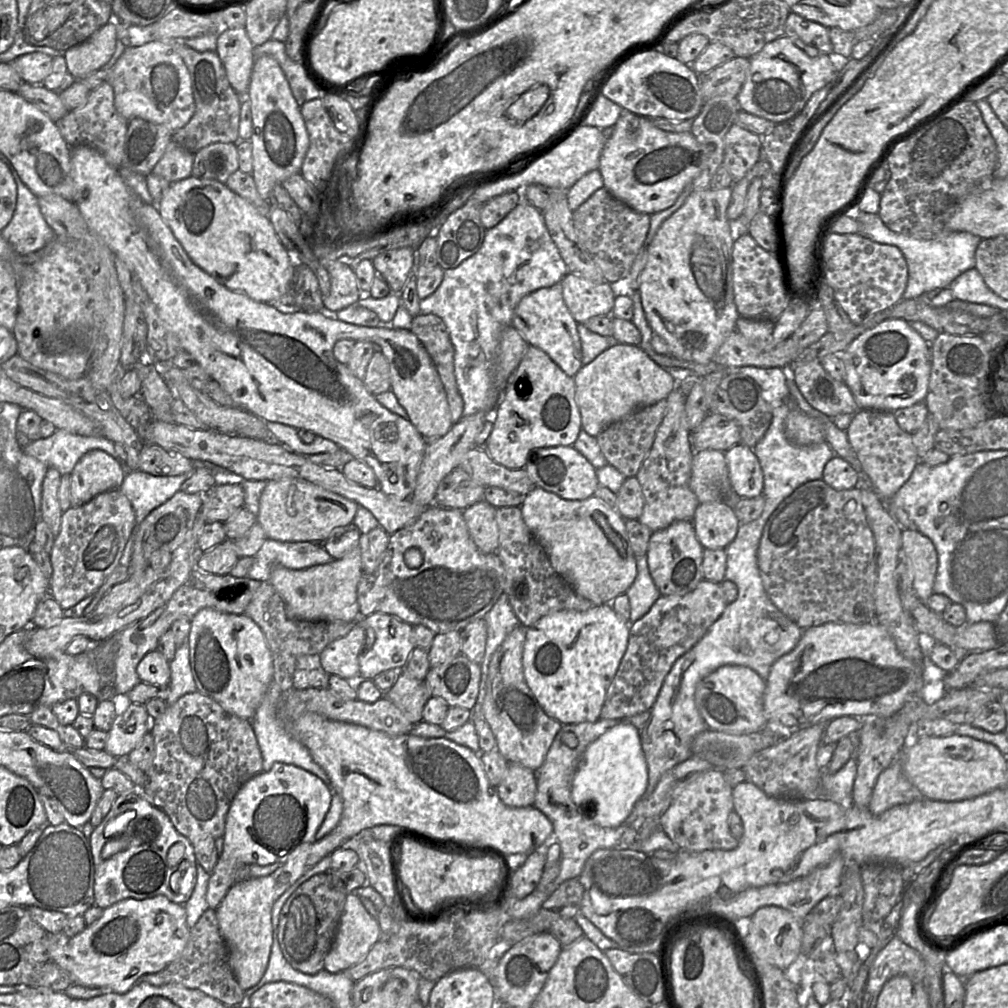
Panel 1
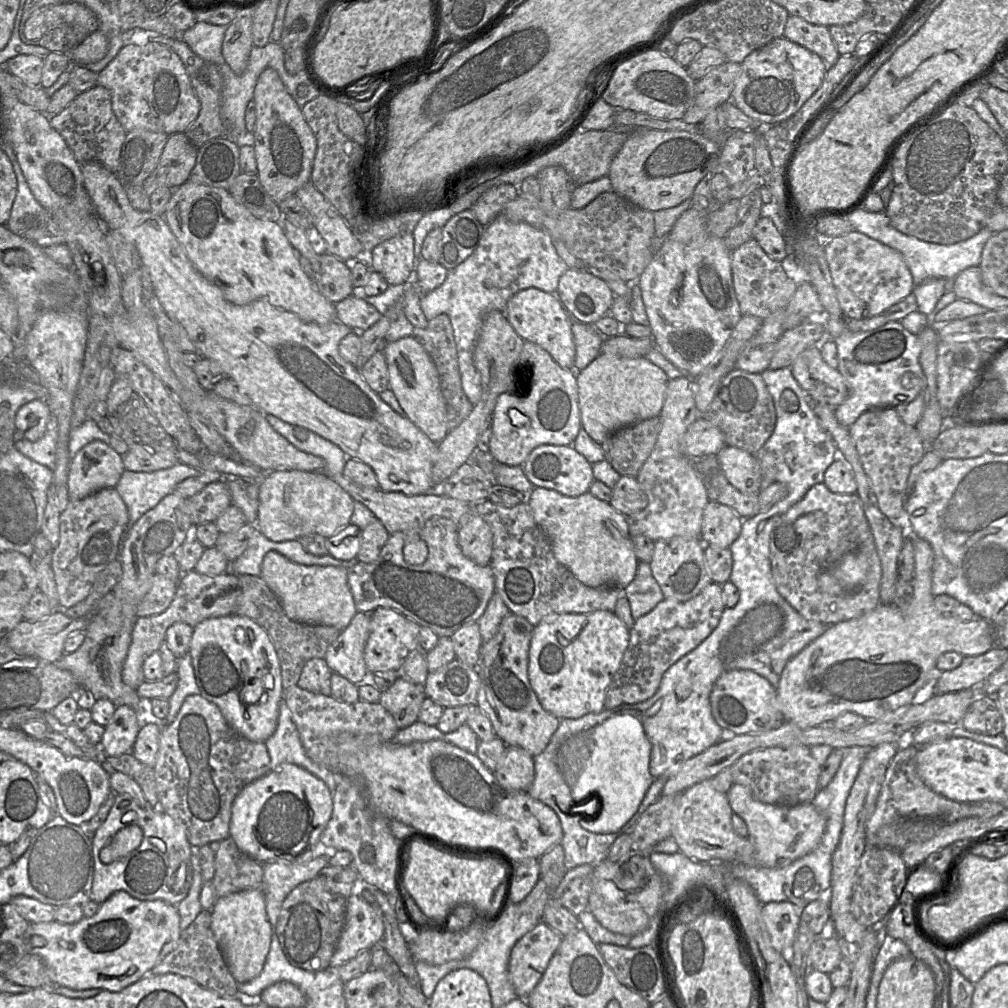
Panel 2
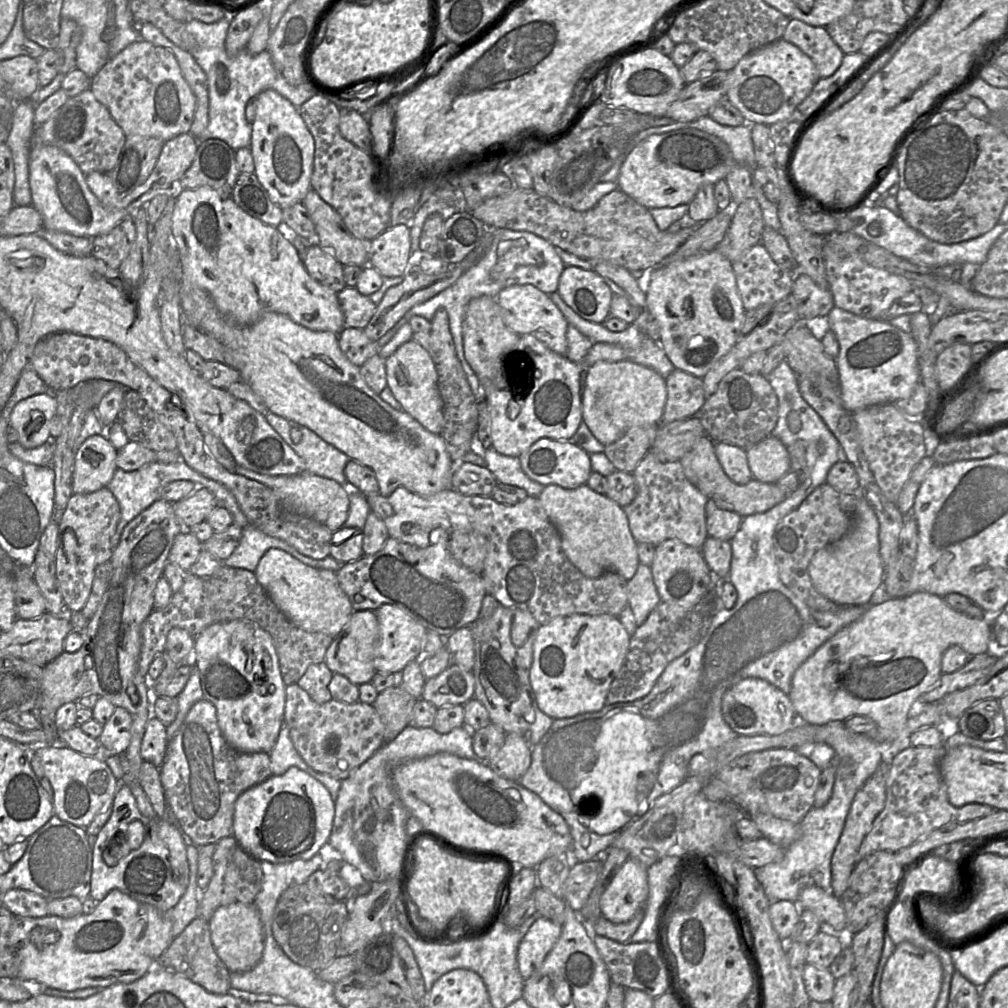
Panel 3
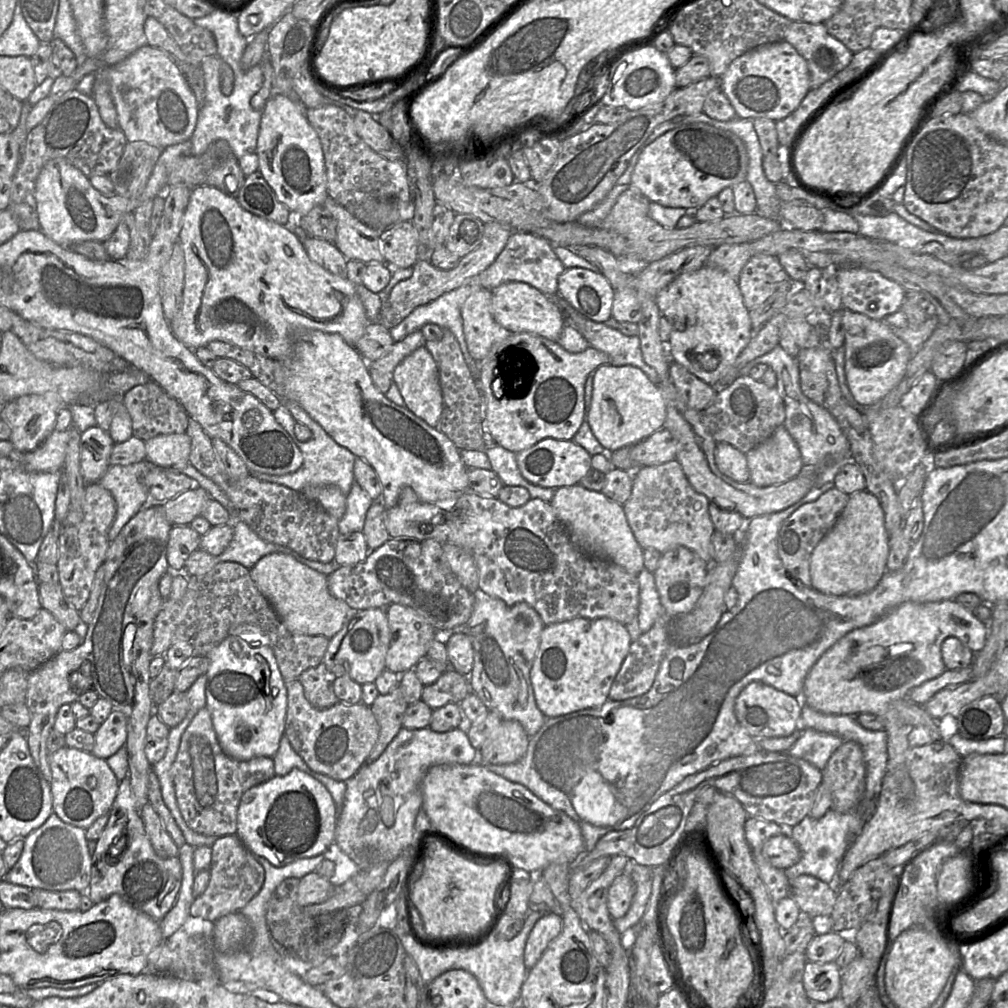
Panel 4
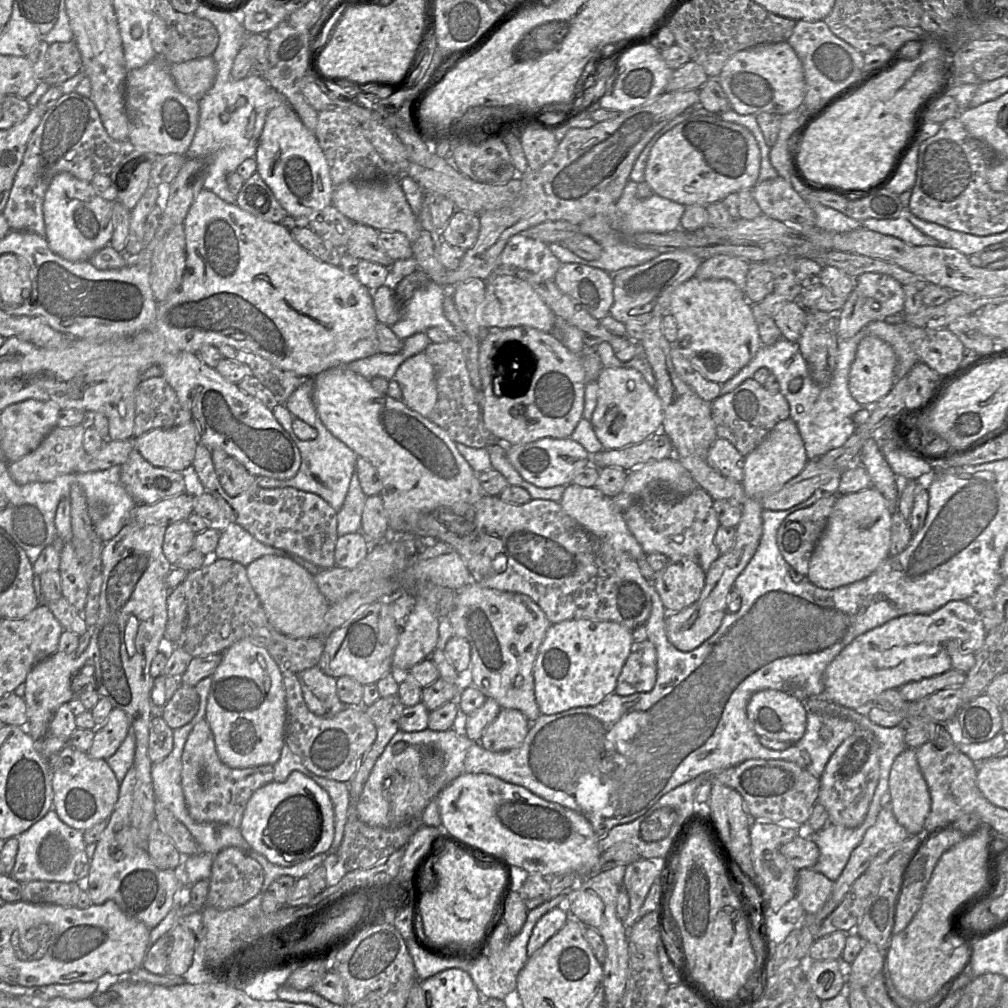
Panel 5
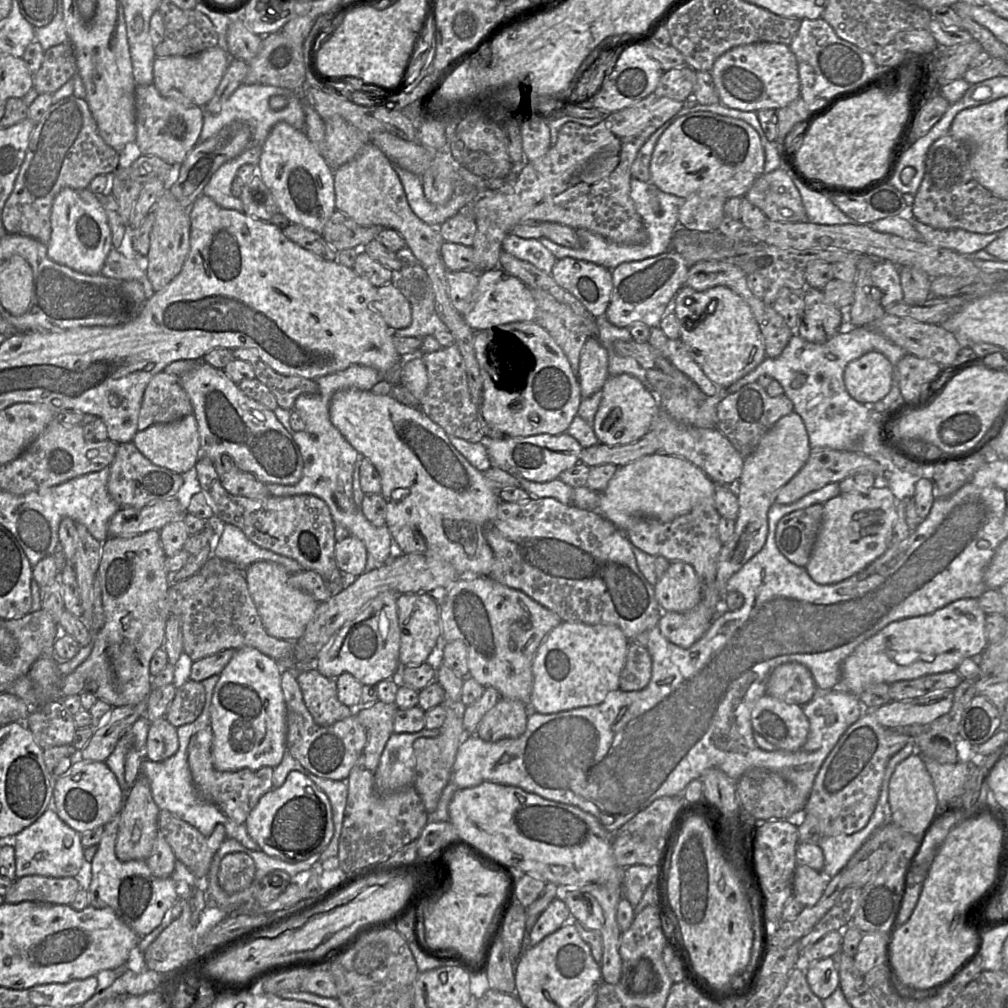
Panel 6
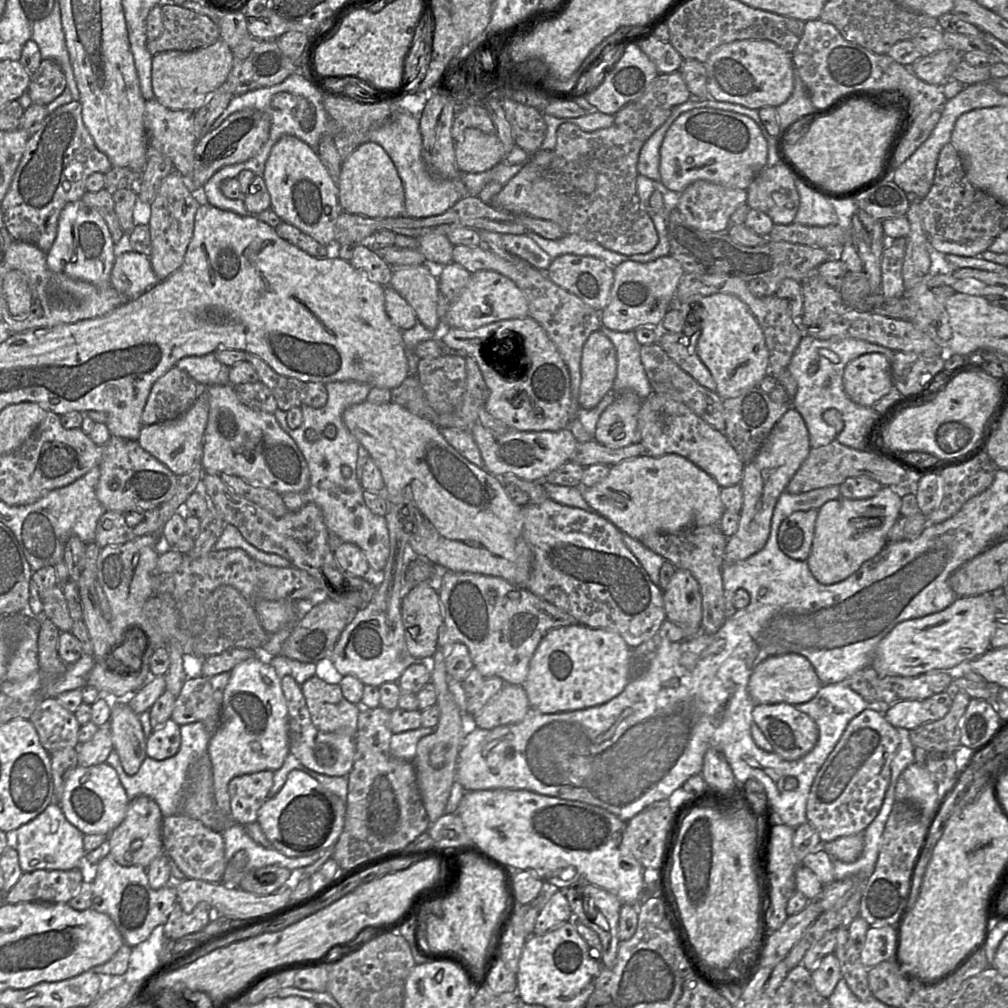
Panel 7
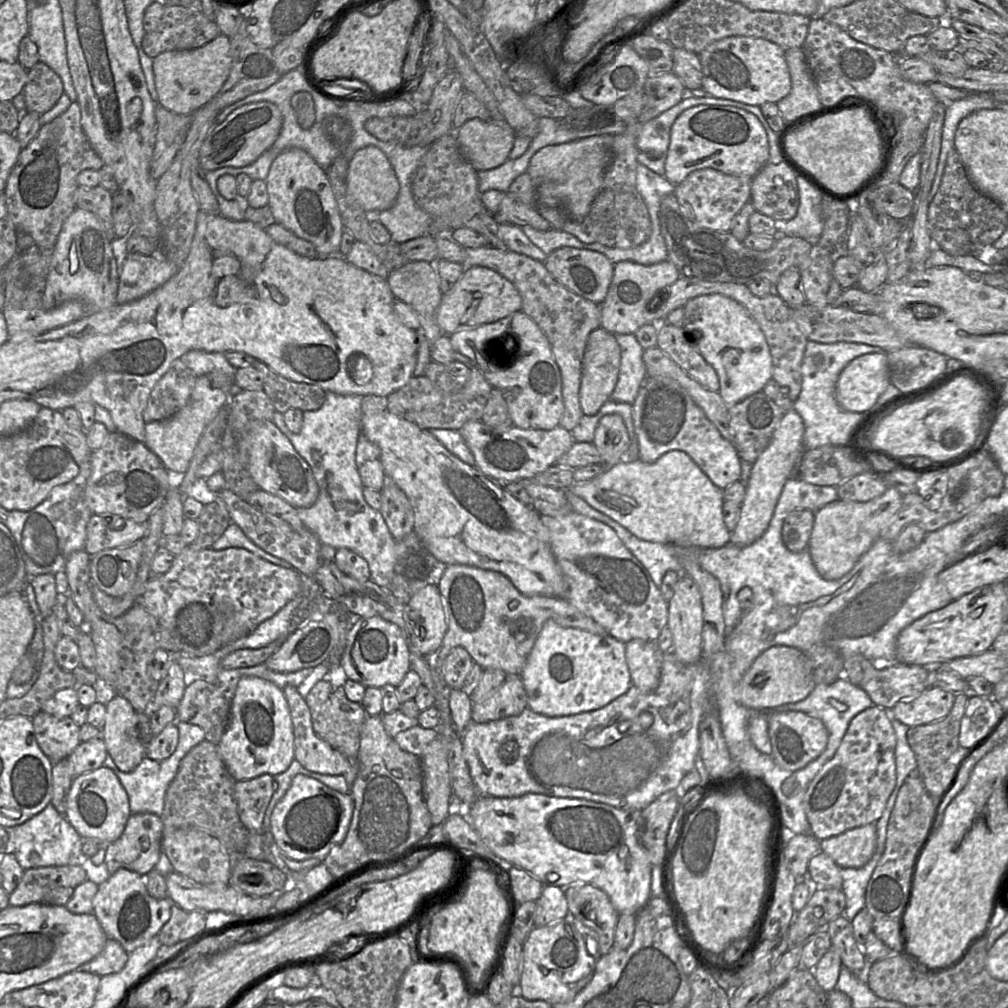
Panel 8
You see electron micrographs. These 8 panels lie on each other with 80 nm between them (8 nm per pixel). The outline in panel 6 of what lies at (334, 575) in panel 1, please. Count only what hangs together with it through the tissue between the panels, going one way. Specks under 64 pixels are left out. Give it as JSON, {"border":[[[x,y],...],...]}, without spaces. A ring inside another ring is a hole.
{"border":[[[258,561],[245,569],[249,593],[266,632],[277,639],[297,641],[311,621],[319,603],[289,583],[291,574],[280,564]]]}

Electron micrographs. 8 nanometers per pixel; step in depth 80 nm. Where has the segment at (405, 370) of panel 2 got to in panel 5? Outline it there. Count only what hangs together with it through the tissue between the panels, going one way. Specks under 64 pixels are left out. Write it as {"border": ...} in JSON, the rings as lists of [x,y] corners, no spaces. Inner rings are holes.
{"border":[[[424,352],[406,359],[395,372],[403,402],[413,411],[429,417],[437,398],[434,369]]]}

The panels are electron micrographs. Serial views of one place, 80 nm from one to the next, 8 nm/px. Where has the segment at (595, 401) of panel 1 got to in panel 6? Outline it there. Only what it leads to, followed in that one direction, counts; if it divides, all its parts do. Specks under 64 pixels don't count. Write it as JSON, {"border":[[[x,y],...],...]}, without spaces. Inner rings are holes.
{"border":[[[629,374],[609,376],[601,389],[602,398],[594,417],[593,431],[598,441],[608,446],[636,442],[647,434],[660,409],[658,398]]]}

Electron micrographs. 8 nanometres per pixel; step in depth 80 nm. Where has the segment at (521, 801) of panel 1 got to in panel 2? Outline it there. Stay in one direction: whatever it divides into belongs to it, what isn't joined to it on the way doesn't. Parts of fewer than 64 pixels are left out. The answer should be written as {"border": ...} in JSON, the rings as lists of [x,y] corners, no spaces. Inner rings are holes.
{"border":[[[507,746],[494,776],[506,790],[527,792],[534,780],[534,757],[516,746]]]}

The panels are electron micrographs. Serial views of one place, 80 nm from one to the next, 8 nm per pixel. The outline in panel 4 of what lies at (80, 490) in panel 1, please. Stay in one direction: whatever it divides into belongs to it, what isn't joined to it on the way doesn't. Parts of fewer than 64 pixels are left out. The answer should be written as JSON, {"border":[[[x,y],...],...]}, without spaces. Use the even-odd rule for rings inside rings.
{"border":[[[98,426],[81,433],[80,468],[86,484],[98,483],[105,475],[113,446],[109,433]]]}

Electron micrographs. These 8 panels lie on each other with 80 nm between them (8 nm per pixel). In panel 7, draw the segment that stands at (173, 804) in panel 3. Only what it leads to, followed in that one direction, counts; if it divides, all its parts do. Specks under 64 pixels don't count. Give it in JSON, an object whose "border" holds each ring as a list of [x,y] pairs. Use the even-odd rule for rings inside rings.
{"border":[[[270,770],[234,777],[228,784],[231,818],[241,825],[257,822],[258,811],[273,786]]]}

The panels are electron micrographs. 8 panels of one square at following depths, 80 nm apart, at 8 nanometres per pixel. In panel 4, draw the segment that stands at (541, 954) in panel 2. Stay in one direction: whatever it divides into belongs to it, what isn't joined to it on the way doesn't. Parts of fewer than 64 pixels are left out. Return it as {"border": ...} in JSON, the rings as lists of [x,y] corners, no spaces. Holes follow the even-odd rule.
{"border":[[[547,913],[536,922],[527,938],[524,950],[527,974],[539,961],[549,943],[560,934],[562,925],[561,915],[556,913]]]}

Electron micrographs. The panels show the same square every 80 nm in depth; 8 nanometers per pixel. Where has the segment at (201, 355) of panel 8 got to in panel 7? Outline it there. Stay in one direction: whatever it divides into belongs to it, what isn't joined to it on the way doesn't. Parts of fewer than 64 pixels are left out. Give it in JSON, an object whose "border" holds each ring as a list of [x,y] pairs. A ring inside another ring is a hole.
{"border":[[[210,353],[203,356],[186,356],[177,361],[179,369],[187,372],[202,387],[230,383],[229,367]]]}

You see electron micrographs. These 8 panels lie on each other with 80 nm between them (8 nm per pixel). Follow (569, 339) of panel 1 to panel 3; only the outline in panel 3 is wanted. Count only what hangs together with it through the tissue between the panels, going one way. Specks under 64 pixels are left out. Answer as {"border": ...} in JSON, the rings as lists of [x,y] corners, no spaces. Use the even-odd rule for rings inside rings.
{"border":[[[511,285],[502,289],[496,297],[505,324],[518,335],[529,334],[542,341],[549,349],[566,356],[566,318],[546,293],[533,285]]]}

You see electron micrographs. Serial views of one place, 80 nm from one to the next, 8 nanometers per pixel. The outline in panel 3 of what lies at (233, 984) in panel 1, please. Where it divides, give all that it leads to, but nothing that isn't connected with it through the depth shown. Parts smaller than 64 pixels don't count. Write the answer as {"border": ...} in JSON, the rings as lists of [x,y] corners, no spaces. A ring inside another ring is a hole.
{"border":[[[196,917],[179,936],[174,937],[170,946],[157,960],[154,968],[174,971],[217,995],[228,994],[231,989],[231,972],[228,971],[214,950],[209,921],[202,918]]]}

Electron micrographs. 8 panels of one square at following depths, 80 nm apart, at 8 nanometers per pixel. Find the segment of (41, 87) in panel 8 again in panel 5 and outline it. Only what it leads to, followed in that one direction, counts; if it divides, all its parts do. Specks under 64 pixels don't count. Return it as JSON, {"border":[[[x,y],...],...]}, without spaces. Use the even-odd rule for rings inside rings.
{"border":[[[75,41],[54,42],[46,52],[42,81],[49,86],[61,85],[81,69],[81,55]]]}

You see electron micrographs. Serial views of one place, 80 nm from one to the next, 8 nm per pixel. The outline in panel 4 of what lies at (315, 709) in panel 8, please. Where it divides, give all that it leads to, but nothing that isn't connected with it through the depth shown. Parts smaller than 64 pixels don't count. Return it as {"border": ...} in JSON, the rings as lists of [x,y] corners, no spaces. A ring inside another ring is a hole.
{"border":[[[321,663],[301,673],[298,681],[302,684],[305,697],[312,706],[317,709],[328,709],[339,702],[333,689],[336,677],[324,663]]]}

